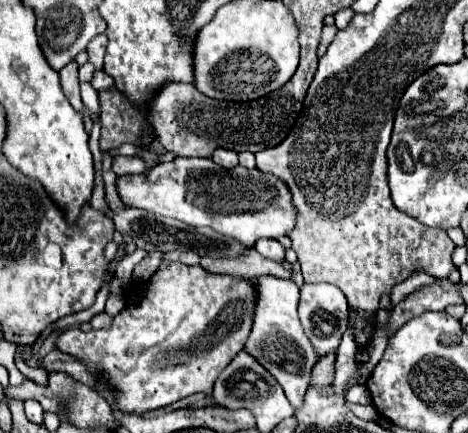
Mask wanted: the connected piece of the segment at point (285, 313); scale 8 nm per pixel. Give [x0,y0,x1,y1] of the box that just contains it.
[244,276,318,410]

